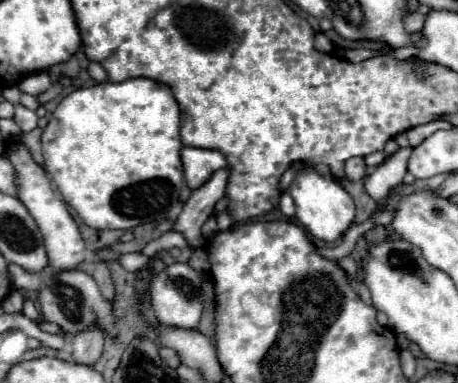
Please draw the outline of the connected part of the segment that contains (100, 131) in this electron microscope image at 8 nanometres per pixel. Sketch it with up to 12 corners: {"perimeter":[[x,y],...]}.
{"perimeter":[[153,79],[75,89],[45,171],[93,229],[159,221],[183,185]]}

